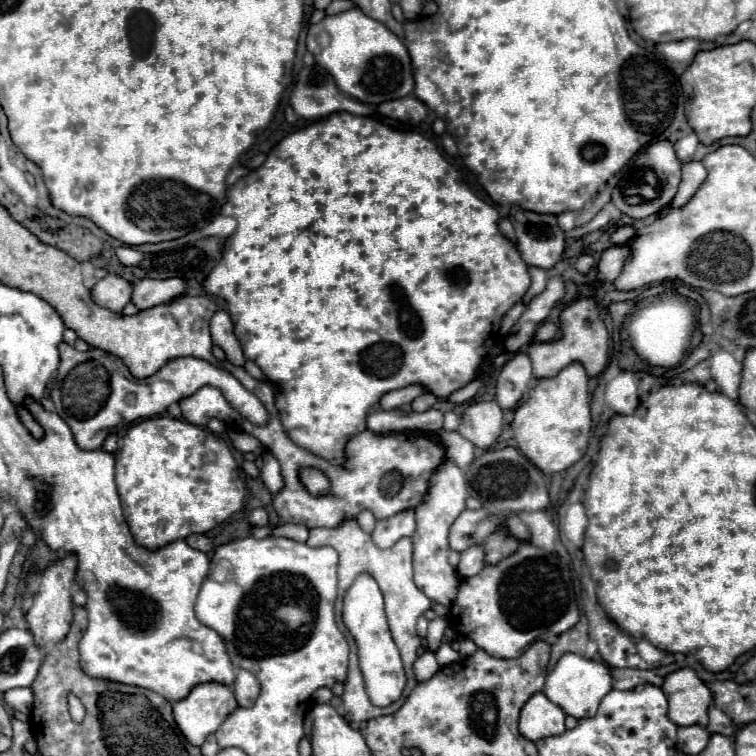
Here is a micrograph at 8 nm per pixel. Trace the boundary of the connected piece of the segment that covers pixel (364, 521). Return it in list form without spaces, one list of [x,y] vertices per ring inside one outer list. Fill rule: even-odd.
[[[362,510],[358,516],[356,516],[356,520],[358,520],[358,524],[360,524],[360,528],[364,528],[364,532],[372,532],[374,530],[374,524],[376,524],[376,518],[372,516],[372,512],[368,512],[368,510]]]

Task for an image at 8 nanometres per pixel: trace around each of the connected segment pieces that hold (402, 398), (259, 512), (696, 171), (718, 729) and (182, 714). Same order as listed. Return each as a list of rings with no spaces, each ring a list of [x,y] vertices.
[[[406,386],[406,388],[400,388],[400,390],[392,390],[388,394],[384,394],[380,398],[380,408],[382,410],[394,410],[402,404],[410,404],[416,396],[420,396],[424,390],[420,386]]]
[[[256,508],[250,512],[248,516],[248,522],[252,526],[268,526],[268,512],[264,508]]]
[[[701,161],[684,163],[682,165],[682,182],[680,182],[680,188],[678,188],[676,196],[672,198],[672,202],[666,204],[666,212],[658,212],[656,216],[658,218],[666,216],[670,210],[684,206],[696,194],[696,190],[700,188],[700,184],[706,180],[706,177],[707,171]]]
[[[718,706],[708,708],[708,716],[710,716],[710,720],[708,720],[708,726],[706,726],[706,728],[708,728],[710,734],[724,734],[724,736],[728,736],[728,738],[734,736],[732,720],[730,720]]]
[[[204,682],[204,684],[196,684],[190,694],[178,702],[172,704],[174,710],[174,720],[180,728],[180,732],[186,736],[186,740],[190,744],[202,746],[202,742],[206,740],[208,734],[216,732],[220,728],[220,724],[226,720],[228,714],[232,714],[238,708],[238,702],[234,698],[234,690],[232,686],[226,684],[218,684],[218,682]]]

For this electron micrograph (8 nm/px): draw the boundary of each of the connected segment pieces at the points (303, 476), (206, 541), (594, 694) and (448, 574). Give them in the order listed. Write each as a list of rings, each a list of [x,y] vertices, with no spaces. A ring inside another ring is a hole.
[[[300,468],[298,478],[312,496],[326,496],[330,492],[328,476],[318,468]]]
[[[190,534],[188,538],[186,538],[186,542],[192,546],[192,548],[196,548],[196,550],[200,550],[200,552],[210,552],[214,546],[212,546],[212,540],[206,536],[206,534]]]
[[[564,654],[556,668],[546,676],[546,686],[544,694],[548,696],[550,702],[558,704],[568,716],[574,718],[590,718],[596,714],[600,700],[612,690],[612,678],[610,678],[610,668],[602,662],[594,662],[588,658],[582,658],[578,654]]]
[[[444,460],[440,468],[432,474],[430,488],[424,496],[424,500],[416,506],[416,532],[410,536],[414,542],[414,582],[416,586],[434,602],[440,602],[444,606],[450,606],[456,598],[460,576],[458,572],[448,564],[448,528],[456,520],[456,516],[466,508],[464,502],[468,498],[466,490],[466,478],[464,472],[452,464],[450,460]]]

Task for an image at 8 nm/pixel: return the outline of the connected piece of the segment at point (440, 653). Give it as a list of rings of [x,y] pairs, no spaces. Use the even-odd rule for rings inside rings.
[[[450,642],[442,644],[434,654],[436,654],[436,660],[440,666],[448,666],[448,664],[454,664],[456,660],[460,660],[460,654],[450,648]]]

